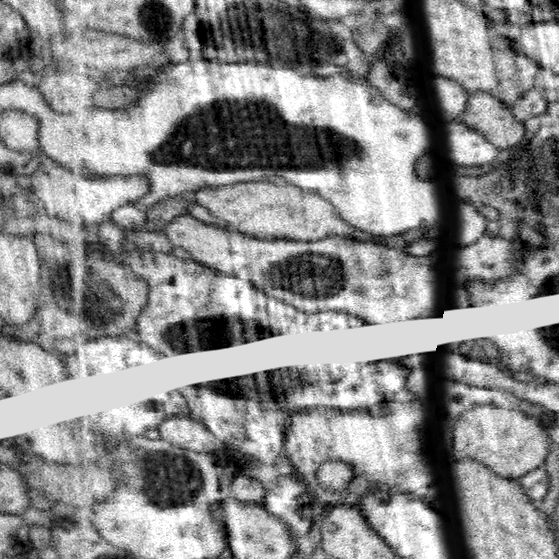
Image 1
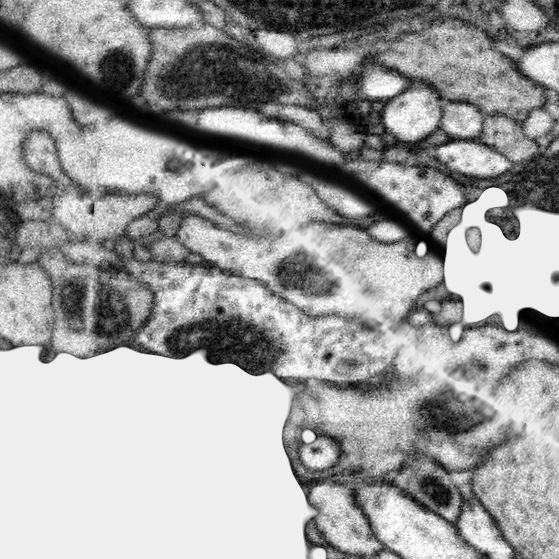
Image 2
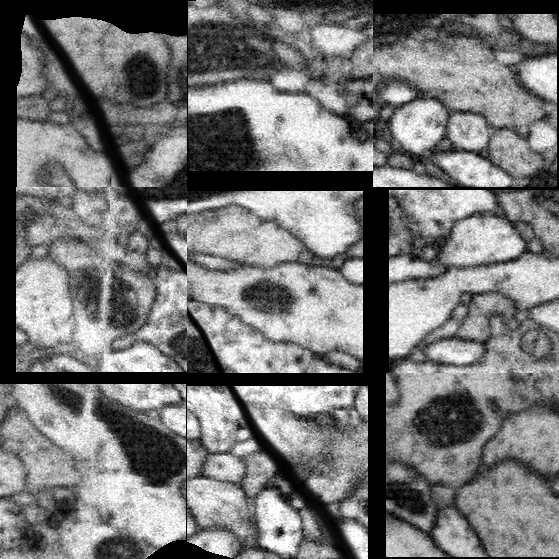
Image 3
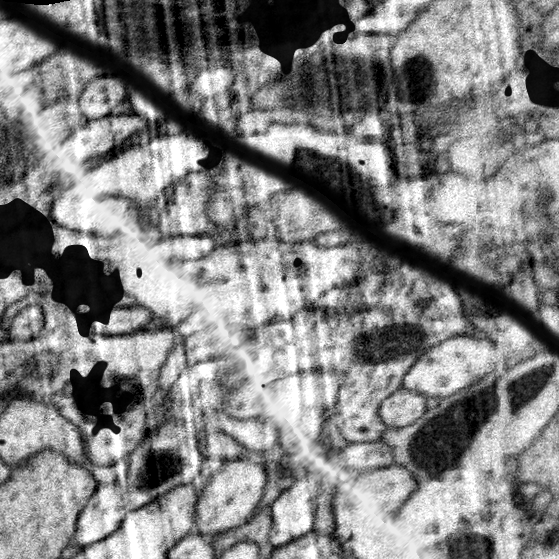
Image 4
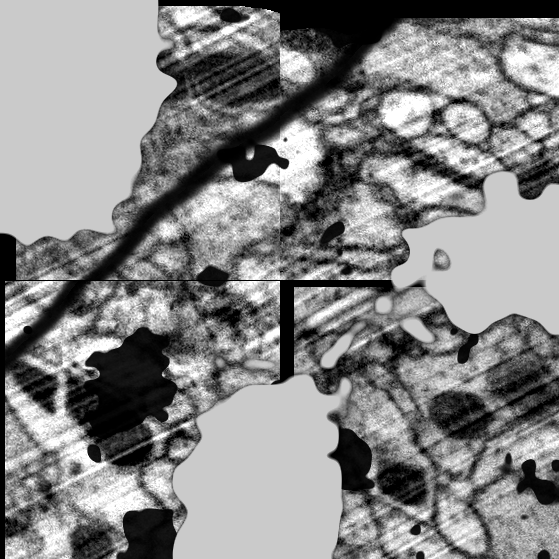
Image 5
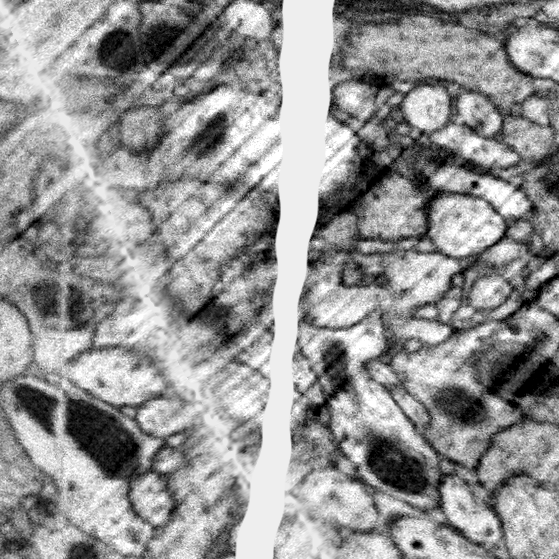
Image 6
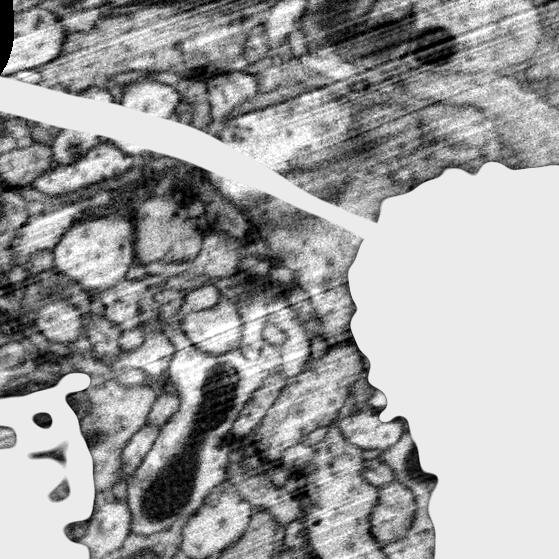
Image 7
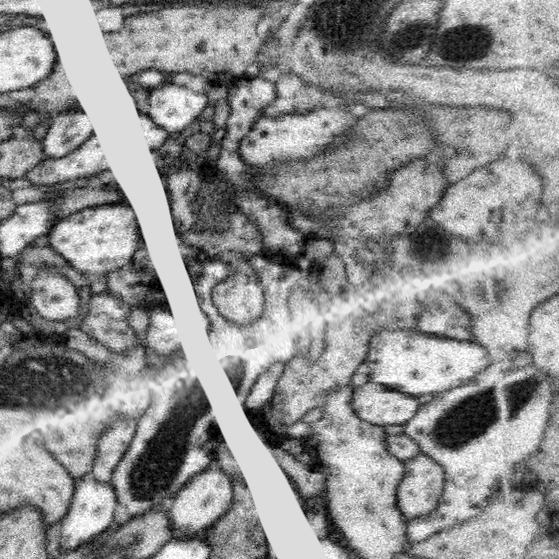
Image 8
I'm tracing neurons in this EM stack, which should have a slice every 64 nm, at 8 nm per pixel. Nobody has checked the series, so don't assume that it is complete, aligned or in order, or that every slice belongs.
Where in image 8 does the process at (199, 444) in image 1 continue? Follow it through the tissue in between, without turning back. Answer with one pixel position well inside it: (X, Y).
(376, 407)

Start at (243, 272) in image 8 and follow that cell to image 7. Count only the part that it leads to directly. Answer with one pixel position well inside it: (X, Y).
(147, 305)

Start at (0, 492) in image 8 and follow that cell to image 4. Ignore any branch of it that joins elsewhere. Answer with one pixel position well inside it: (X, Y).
(24, 427)

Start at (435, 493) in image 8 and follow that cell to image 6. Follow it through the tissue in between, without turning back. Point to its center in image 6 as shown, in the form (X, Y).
(151, 495)

